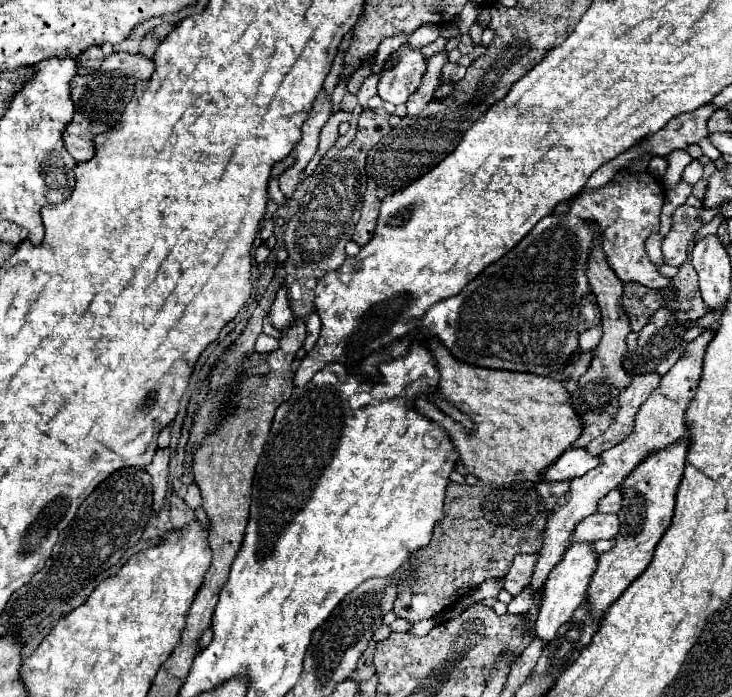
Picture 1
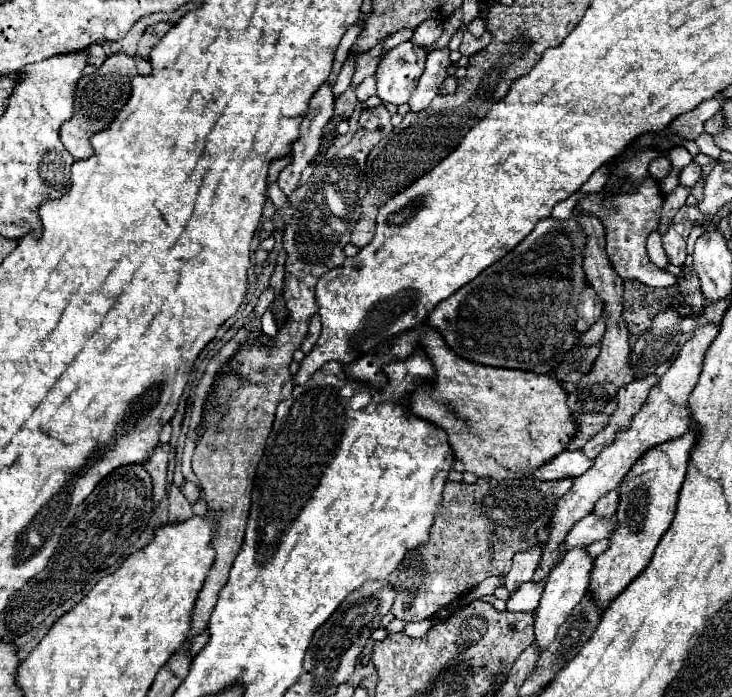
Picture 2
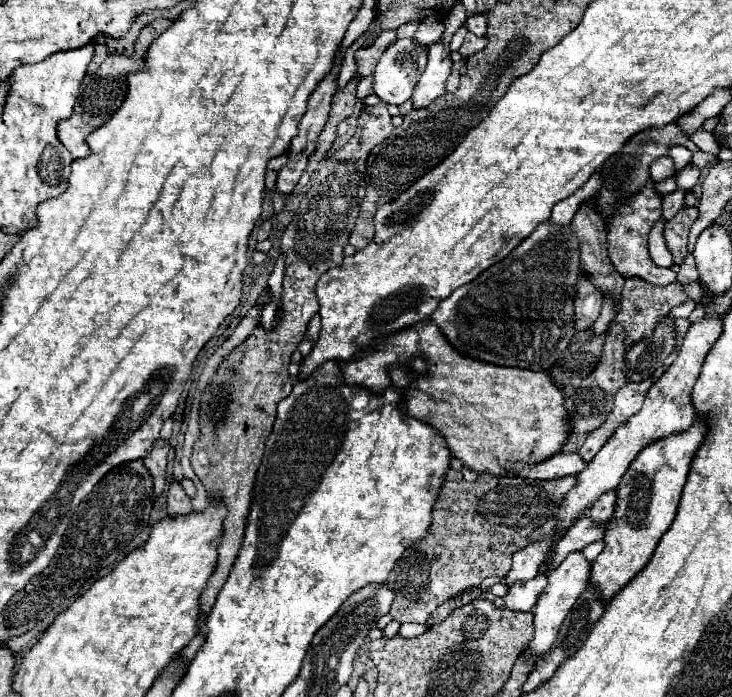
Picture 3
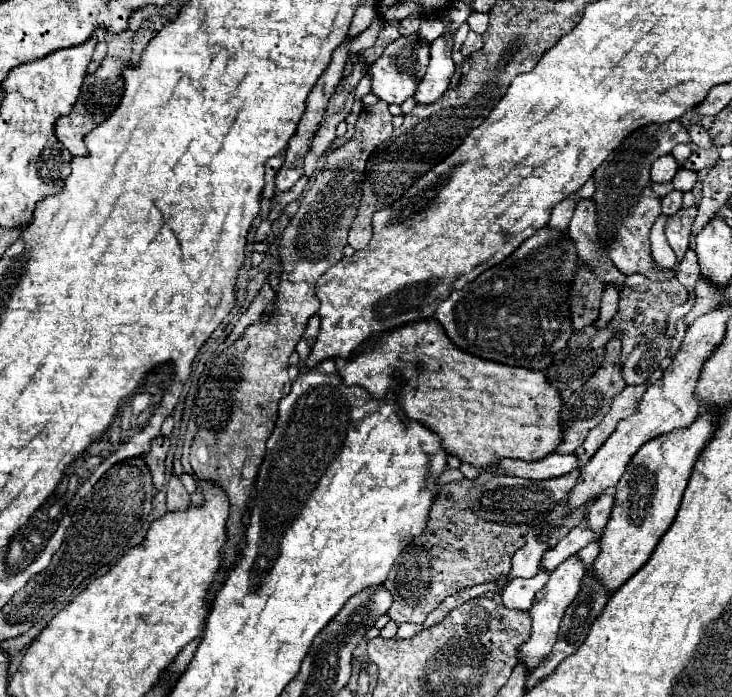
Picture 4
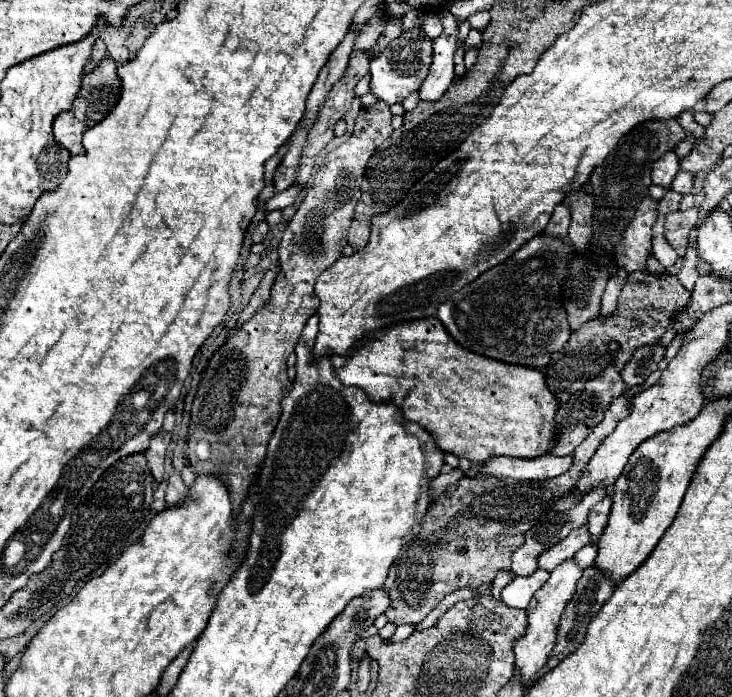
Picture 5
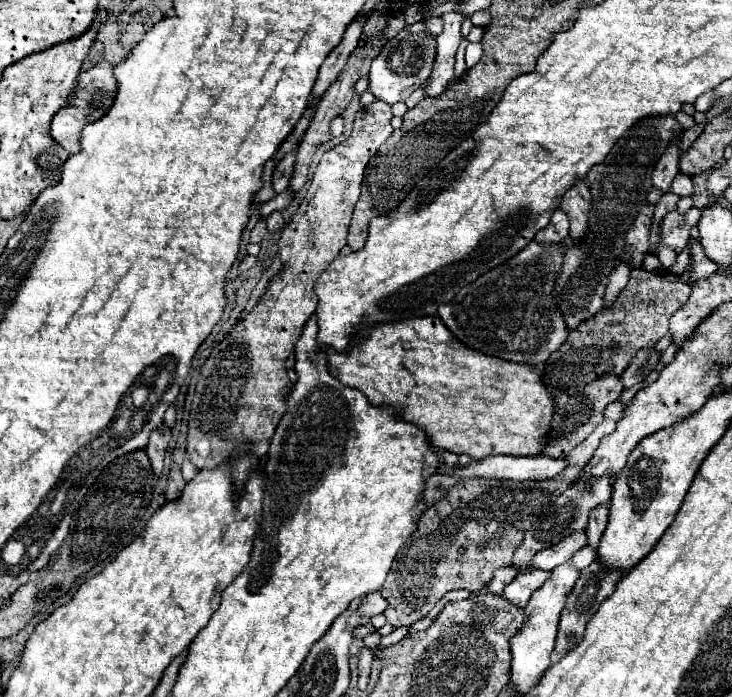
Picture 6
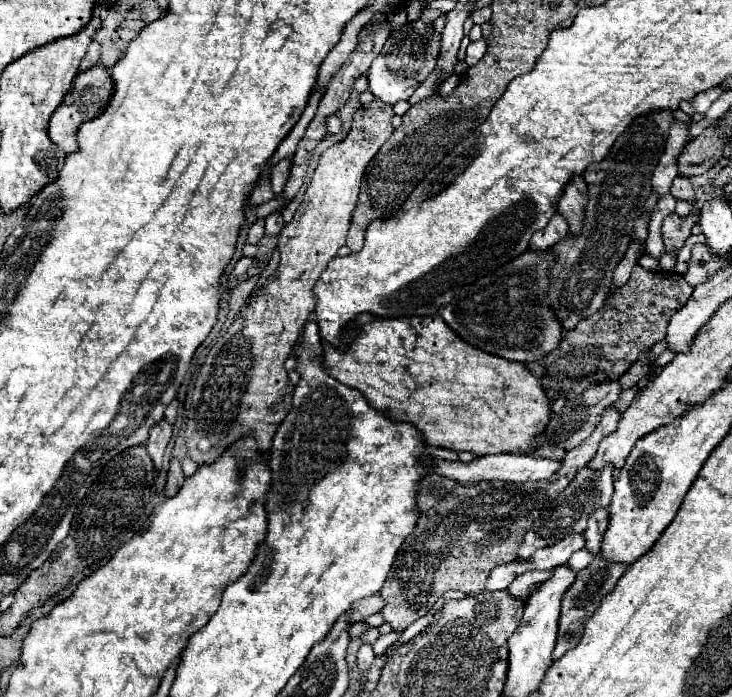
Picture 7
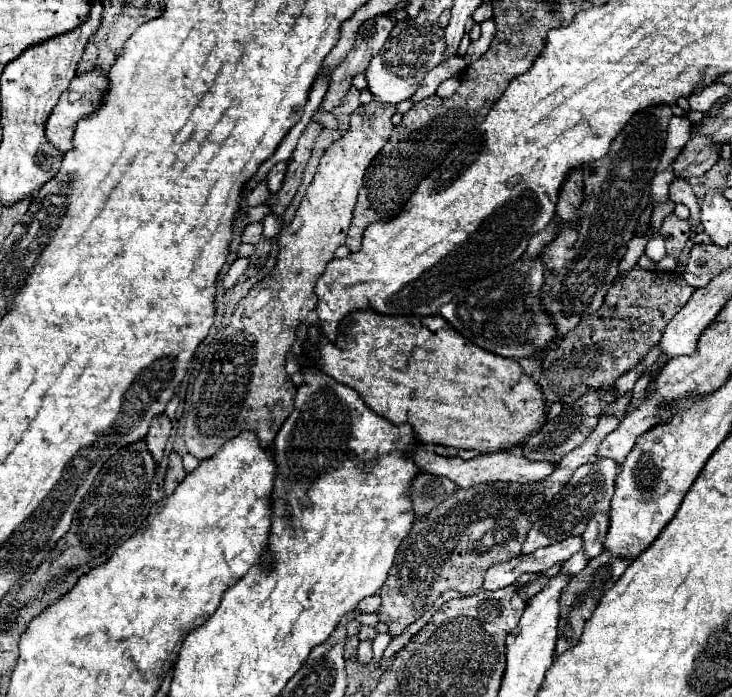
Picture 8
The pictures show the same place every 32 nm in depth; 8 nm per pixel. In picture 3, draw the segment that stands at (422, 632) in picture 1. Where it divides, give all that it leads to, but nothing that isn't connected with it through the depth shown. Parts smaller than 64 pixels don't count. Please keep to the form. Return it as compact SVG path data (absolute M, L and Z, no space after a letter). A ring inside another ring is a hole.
M402 624L398 634L404 636L404 638L412 638L412 636L420 636L420 632L426 630L426 628L428 628L426 624Z

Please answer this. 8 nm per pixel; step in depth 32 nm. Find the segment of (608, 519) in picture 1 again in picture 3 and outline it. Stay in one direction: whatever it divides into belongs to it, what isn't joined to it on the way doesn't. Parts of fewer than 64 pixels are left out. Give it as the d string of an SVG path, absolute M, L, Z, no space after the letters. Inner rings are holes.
M582 516L568 532L566 536L556 544L554 556L552 556L552 564L548 564L548 570L558 568L558 564L562 564L562 560L570 554L570 552L578 552L582 550L586 544L602 540L604 538L604 528L594 528L592 520L588 516Z

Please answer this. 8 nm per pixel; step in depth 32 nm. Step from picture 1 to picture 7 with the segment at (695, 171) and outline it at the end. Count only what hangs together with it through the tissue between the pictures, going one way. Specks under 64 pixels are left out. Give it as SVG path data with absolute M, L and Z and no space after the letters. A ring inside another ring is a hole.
M676 176L676 178L674 178L674 182L672 182L672 190L670 190L670 194L672 194L676 200L690 202L690 204L696 208L694 188L692 188L692 184L688 182L688 178L684 178L684 176Z

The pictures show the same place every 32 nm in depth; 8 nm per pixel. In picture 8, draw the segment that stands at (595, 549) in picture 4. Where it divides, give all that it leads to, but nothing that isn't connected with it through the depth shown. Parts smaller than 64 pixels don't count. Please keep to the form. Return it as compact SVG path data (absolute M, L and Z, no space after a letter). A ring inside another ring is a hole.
M576 552L570 560L566 560L564 564L562 564L562 572L566 572L566 574L570 574L570 576L576 576L584 566L586 566L586 554L584 552Z

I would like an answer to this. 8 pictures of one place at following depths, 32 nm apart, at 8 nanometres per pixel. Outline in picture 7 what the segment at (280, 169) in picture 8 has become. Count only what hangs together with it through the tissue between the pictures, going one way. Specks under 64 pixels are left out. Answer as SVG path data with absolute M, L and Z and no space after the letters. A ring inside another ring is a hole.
M290 158L288 160L282 160L278 162L272 172L270 172L270 186L272 186L272 192L274 194L280 194L284 184L286 184L286 172L290 170Z

